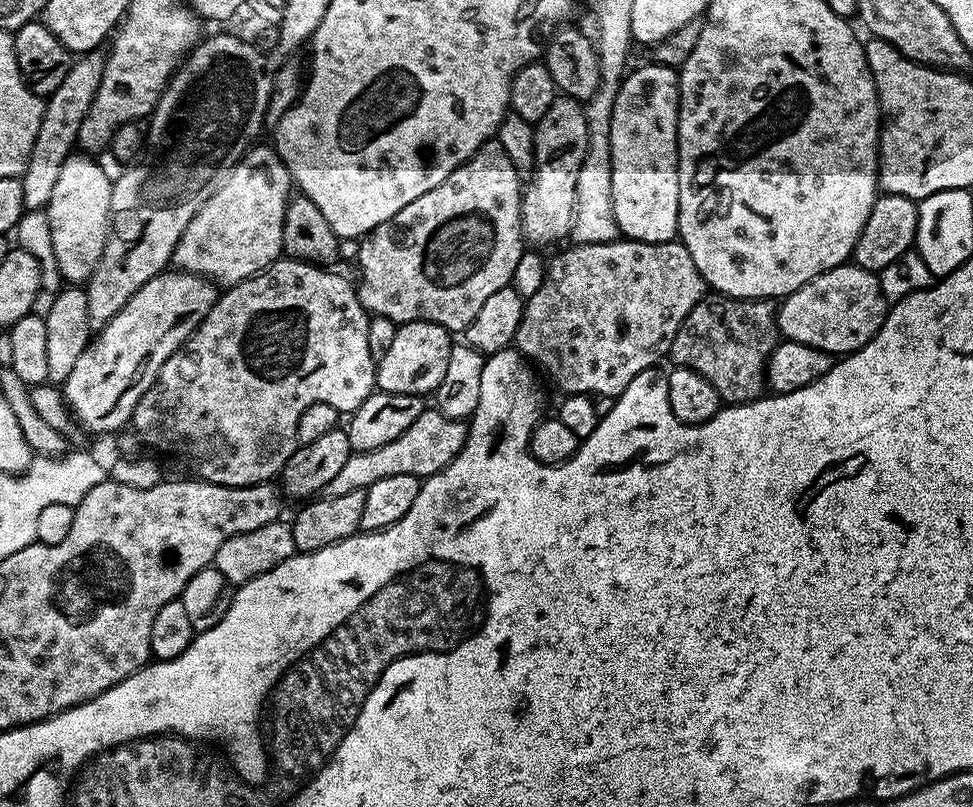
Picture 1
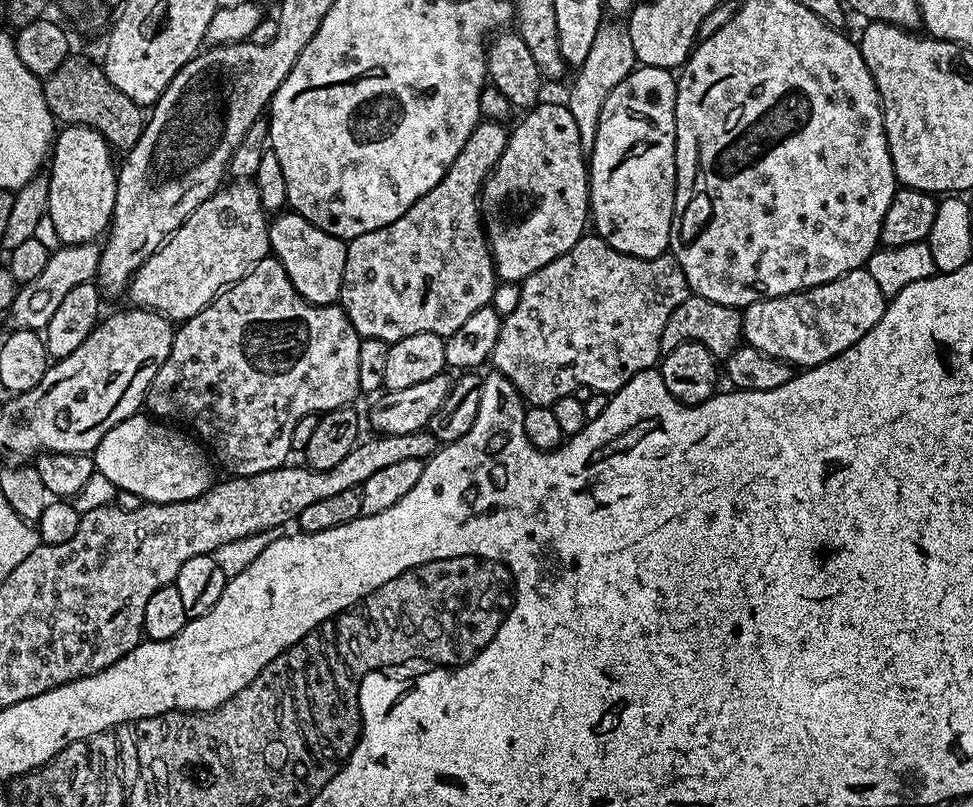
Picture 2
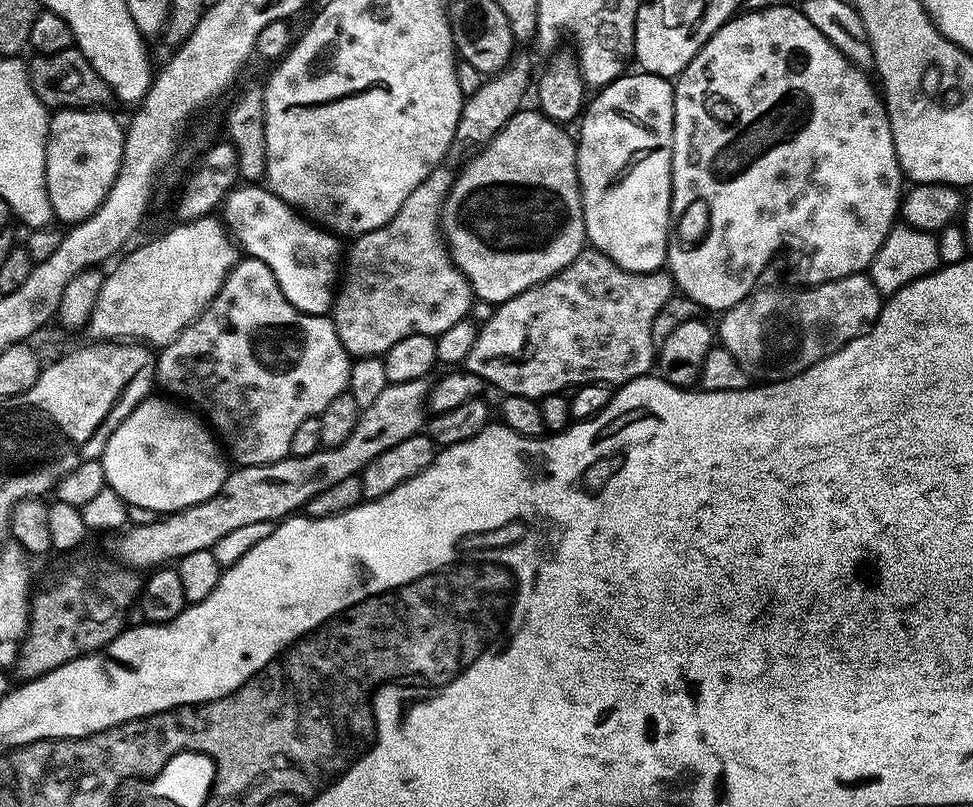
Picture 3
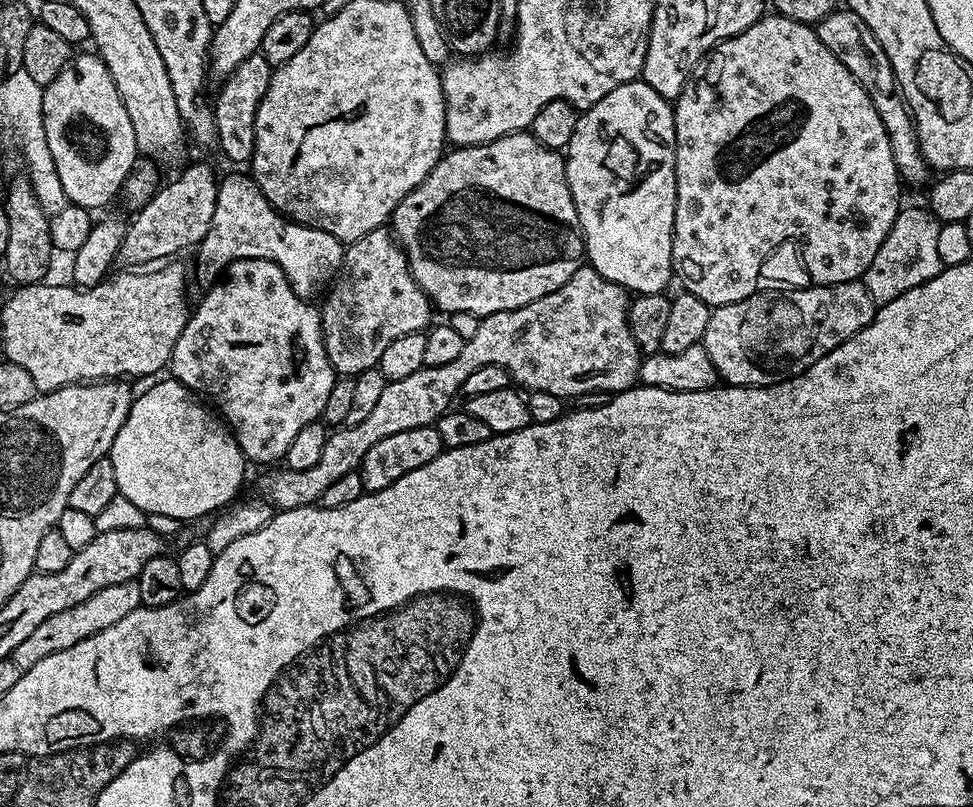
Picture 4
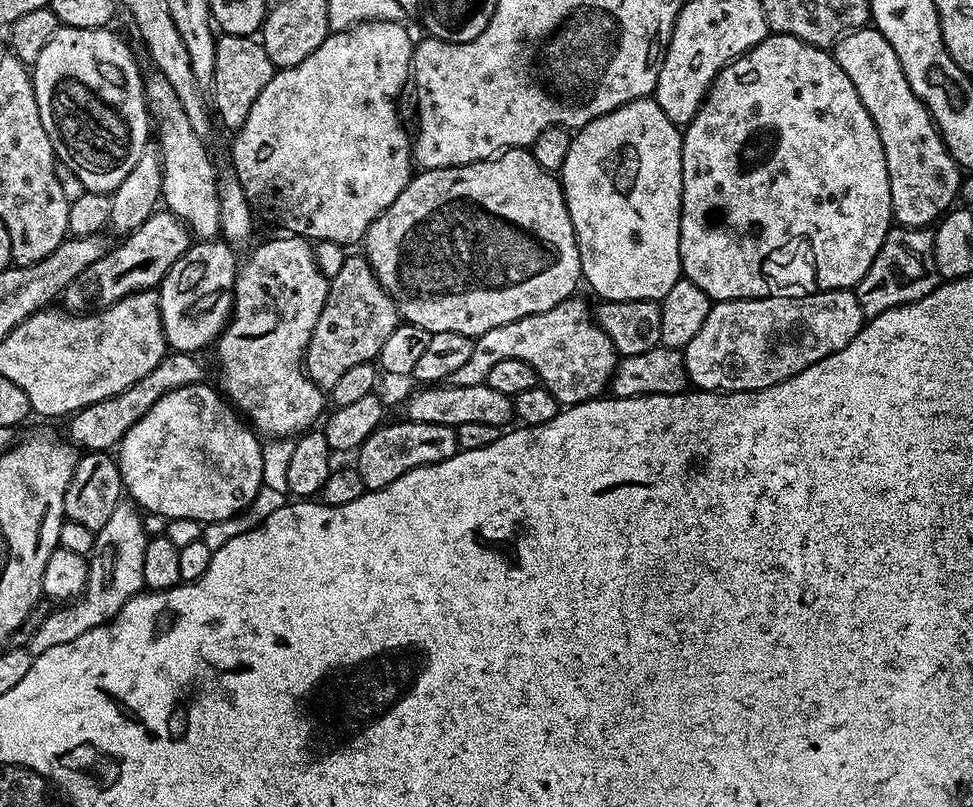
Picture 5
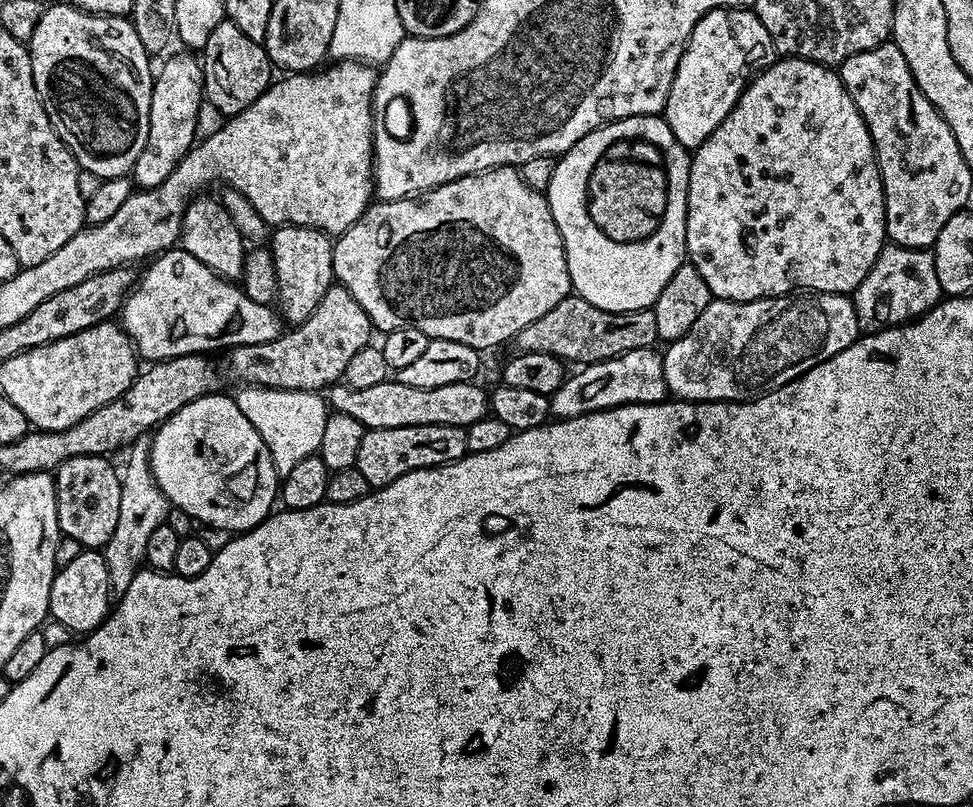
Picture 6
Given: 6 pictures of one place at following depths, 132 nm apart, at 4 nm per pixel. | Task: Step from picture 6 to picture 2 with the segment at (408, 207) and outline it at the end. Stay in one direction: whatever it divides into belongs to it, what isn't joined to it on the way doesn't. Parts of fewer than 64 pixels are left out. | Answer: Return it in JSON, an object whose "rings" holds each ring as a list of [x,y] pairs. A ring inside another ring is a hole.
{"rings":[[[544,103],[527,109],[516,129],[513,127],[509,131],[506,150],[502,150],[496,169],[489,174],[480,190],[480,215],[492,260],[496,264],[496,275],[501,281],[522,282],[534,274],[534,270],[542,270],[542,266],[566,254],[566,250],[585,235],[590,224],[588,166],[578,138],[578,122],[574,122],[574,114],[570,114],[567,103]]]}

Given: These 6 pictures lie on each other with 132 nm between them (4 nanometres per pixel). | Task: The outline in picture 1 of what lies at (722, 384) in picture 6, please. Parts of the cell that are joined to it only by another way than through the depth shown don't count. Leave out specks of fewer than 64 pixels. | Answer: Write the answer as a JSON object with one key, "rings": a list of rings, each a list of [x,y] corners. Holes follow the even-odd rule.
{"rings":[[[854,262],[840,264],[779,301],[776,327],[785,340],[809,344],[823,352],[857,352],[882,326],[888,317],[890,302],[882,294],[880,277]]]}

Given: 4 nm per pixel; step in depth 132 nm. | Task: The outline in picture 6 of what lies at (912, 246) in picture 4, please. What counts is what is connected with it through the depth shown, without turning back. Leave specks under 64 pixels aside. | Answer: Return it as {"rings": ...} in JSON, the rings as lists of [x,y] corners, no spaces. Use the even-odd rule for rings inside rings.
{"rings":[[[885,246],[880,251],[870,274],[866,274],[866,278],[854,293],[856,317],[860,323],[860,331],[864,334],[907,324],[929,312],[941,299],[935,255],[922,248],[895,246]]]}

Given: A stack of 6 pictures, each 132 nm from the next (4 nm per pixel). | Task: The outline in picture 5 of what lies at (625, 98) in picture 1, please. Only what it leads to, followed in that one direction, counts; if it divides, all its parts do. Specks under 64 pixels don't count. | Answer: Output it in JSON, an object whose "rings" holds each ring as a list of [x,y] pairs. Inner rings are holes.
{"rings":[[[645,98],[642,100],[631,100],[622,106],[618,106],[618,110],[610,110],[610,114],[602,114],[598,118],[594,118],[587,126],[579,129],[572,137],[572,145],[570,146],[570,154],[566,154],[566,162],[564,168],[558,173],[559,179],[562,181],[564,190],[564,201],[568,207],[570,214],[570,222],[574,226],[574,234],[578,242],[578,250],[580,251],[580,275],[585,285],[589,284],[594,291],[600,295],[601,301],[609,300],[655,300],[657,302],[664,299],[666,294],[670,294],[670,286],[674,286],[674,282],[678,282],[682,278],[682,269],[680,267],[680,203],[682,202],[682,142],[684,141],[681,129],[674,123],[670,122],[670,118],[666,118],[666,114],[662,110],[662,106],[658,106],[655,98]]]}

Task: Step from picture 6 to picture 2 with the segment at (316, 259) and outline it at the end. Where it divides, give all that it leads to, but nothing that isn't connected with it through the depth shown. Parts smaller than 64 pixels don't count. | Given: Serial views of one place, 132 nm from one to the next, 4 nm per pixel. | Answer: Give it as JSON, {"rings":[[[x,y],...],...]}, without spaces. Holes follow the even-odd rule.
{"rings":[[[269,254],[263,256],[239,282],[228,285],[202,311],[183,321],[175,329],[172,345],[170,346],[170,354],[166,358],[166,362],[162,362],[158,374],[154,374],[154,382],[150,382],[148,392],[144,395],[144,404],[153,417],[159,418],[164,422],[175,422],[177,425],[183,426],[185,429],[195,433],[210,449],[211,455],[215,457],[218,464],[218,459],[220,459],[221,466],[233,477],[253,476],[254,474],[269,472],[281,467],[287,461],[284,459],[287,456],[291,457],[293,455],[292,439],[294,438],[294,426],[298,426],[298,422],[302,418],[351,405],[353,403],[352,399],[358,396],[360,392],[358,350],[360,349],[361,339],[354,330],[350,318],[344,313],[343,308],[336,304],[308,304],[305,302],[298,294],[298,290],[290,282],[282,262]]]}

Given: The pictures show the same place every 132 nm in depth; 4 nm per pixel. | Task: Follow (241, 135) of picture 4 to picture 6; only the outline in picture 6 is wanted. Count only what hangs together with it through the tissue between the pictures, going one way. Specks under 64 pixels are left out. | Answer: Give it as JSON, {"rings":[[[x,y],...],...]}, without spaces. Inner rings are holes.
{"rings":[[[226,18],[211,31],[202,49],[202,63],[207,107],[217,108],[224,118],[237,116],[246,110],[246,106],[253,104],[274,80],[274,65],[263,43],[246,38],[246,34]]]}

